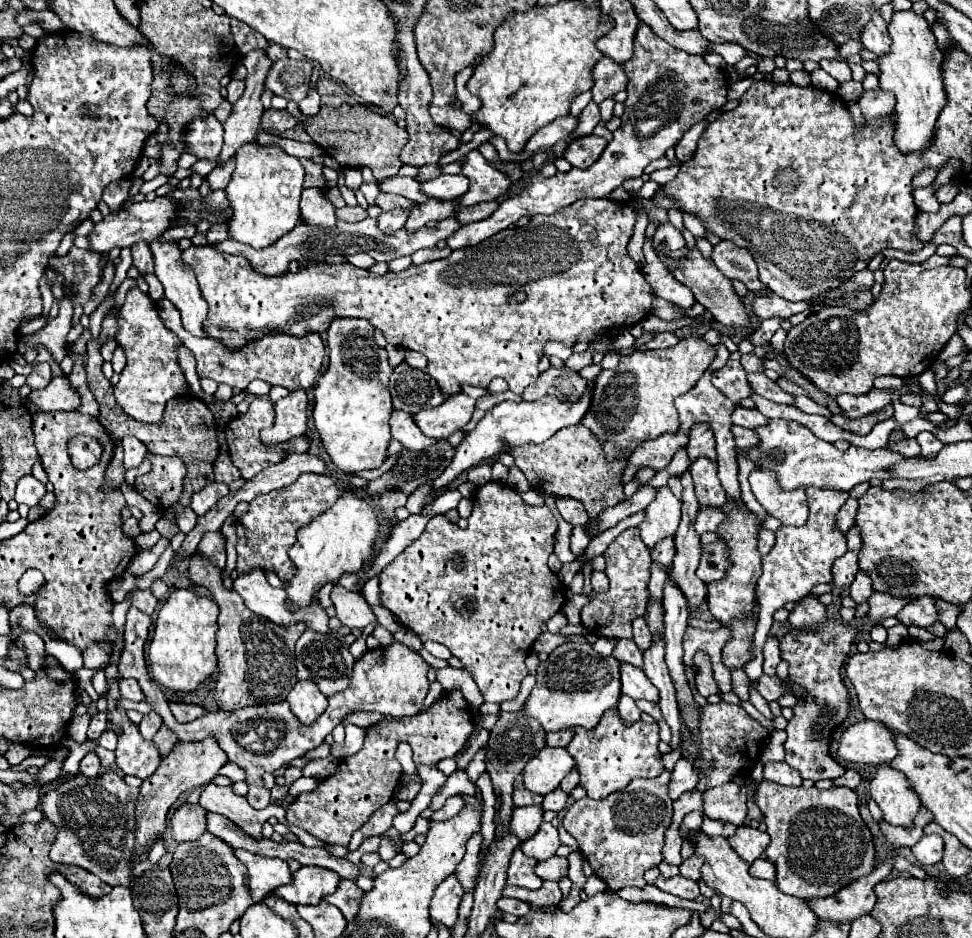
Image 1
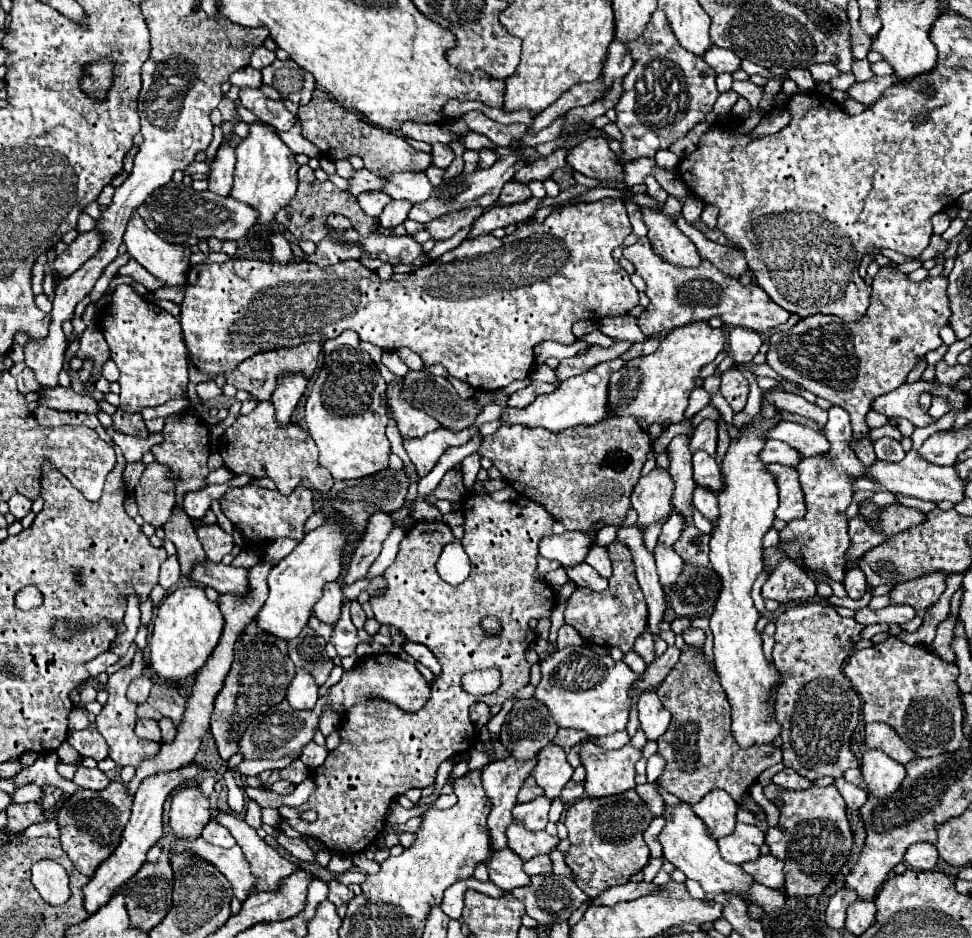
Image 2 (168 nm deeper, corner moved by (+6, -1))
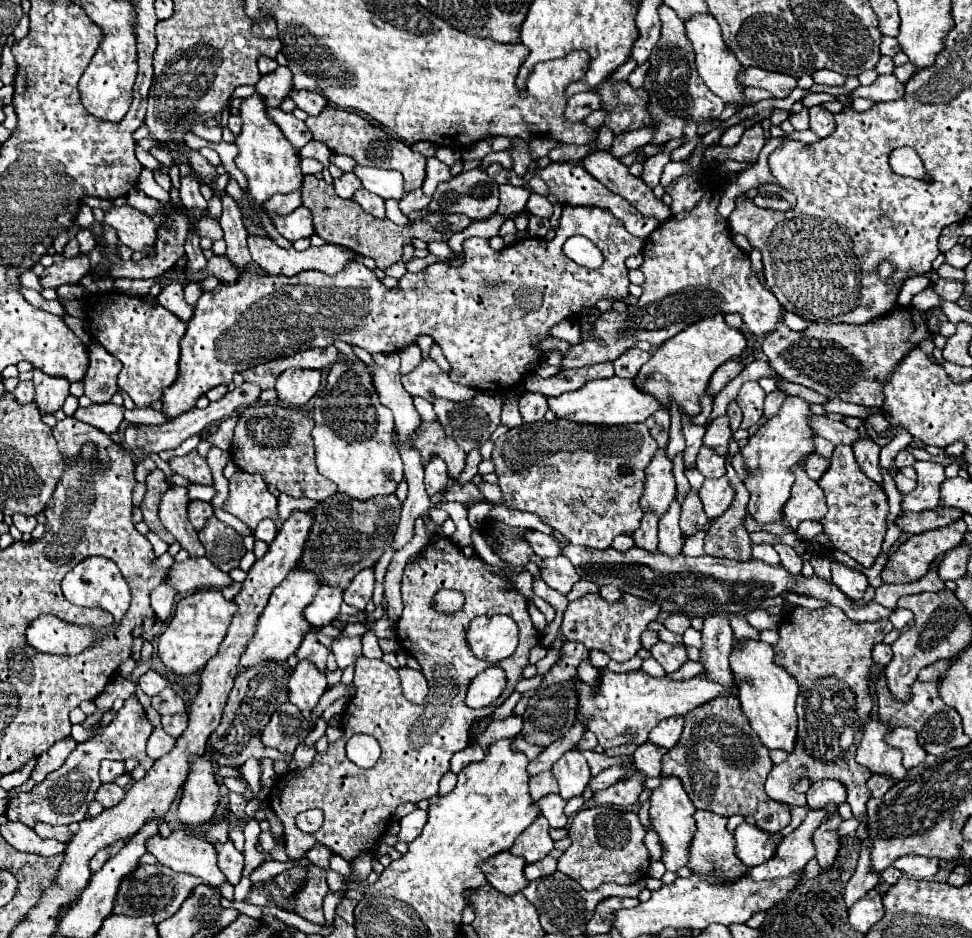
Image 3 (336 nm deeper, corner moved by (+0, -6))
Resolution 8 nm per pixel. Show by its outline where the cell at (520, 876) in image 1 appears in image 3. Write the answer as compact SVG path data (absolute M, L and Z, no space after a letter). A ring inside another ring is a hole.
M503 851L497 857L483 861L479 867L485 873L487 883L491 887L495 887L503 895L515 895L529 885L527 877L523 873L525 865L527 865L527 861L523 857Z

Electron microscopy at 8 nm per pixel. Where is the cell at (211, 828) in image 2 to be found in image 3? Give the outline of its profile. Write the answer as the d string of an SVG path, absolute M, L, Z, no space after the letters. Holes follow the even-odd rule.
M225 841L225 843L215 843L215 849L219 853L219 867L223 867L227 879L231 885L237 885L241 879L241 871L243 871L243 853L235 849L233 841Z

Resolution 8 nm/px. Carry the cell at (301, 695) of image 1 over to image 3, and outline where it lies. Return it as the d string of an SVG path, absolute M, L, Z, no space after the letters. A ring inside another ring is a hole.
M297 663L289 677L289 701L301 711L313 711L327 689L325 673L317 671L313 663Z

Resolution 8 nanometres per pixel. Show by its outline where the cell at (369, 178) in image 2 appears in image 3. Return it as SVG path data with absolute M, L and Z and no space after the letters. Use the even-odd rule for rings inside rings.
M343 173L343 177L335 181L335 191L343 199L351 199L359 189L363 189L363 185L355 173Z

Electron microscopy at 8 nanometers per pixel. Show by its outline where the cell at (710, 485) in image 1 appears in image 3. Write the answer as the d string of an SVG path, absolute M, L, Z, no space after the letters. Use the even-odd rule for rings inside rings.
M703 445L699 455L697 455L697 469L707 479L719 479L719 477L725 475L725 459Z

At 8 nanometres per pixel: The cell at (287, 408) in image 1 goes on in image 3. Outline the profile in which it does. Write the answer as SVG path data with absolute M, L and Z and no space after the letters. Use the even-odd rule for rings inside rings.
M287 369L275 383L277 401L285 407L305 405L321 385L321 371L315 369Z

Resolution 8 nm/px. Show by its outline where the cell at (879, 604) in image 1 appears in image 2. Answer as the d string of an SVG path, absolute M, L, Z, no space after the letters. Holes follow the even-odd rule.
M925 574L925 578L915 578L913 582L897 584L889 596L895 604L909 604L917 612L923 612L933 606L945 592L945 578L947 574Z

